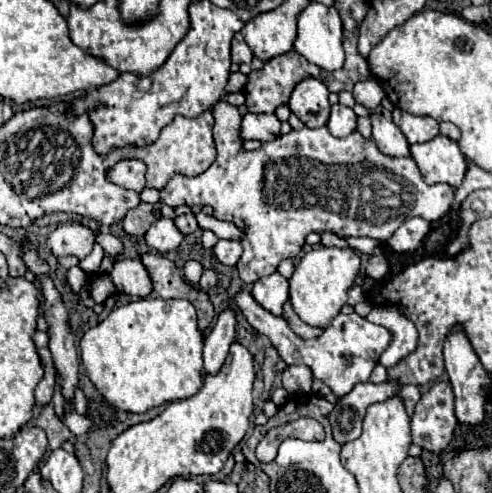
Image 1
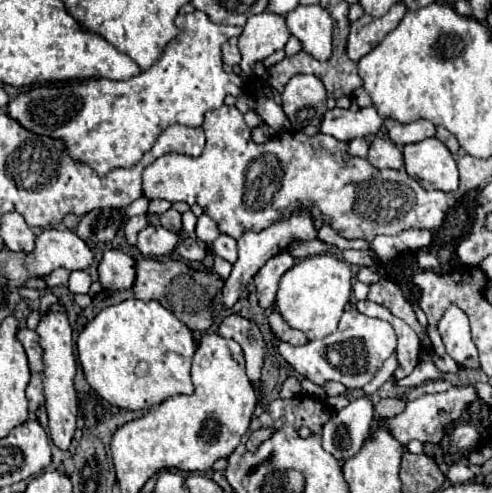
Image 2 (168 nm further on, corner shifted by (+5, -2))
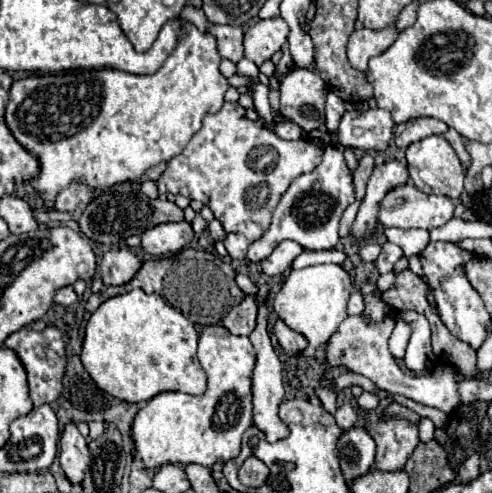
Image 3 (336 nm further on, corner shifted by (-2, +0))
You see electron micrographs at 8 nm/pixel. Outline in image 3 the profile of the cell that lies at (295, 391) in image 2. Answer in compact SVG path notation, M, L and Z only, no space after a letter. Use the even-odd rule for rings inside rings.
M318 264L302 270L290 270L280 292L274 298L274 310L278 312L280 320L288 324L288 328L306 336L308 348L302 352L304 358L312 360L316 354L316 348L320 348L344 322L344 318L348 316L346 304L348 304L350 292L352 292L352 278L338 264Z

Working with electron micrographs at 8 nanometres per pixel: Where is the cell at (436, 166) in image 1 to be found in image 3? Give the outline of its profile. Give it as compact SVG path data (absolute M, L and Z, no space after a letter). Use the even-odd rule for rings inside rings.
M428 136L416 144L410 144L406 150L408 172L412 182L430 194L444 194L452 200L458 200L464 192L464 168L454 152L454 148L446 142L444 136Z

